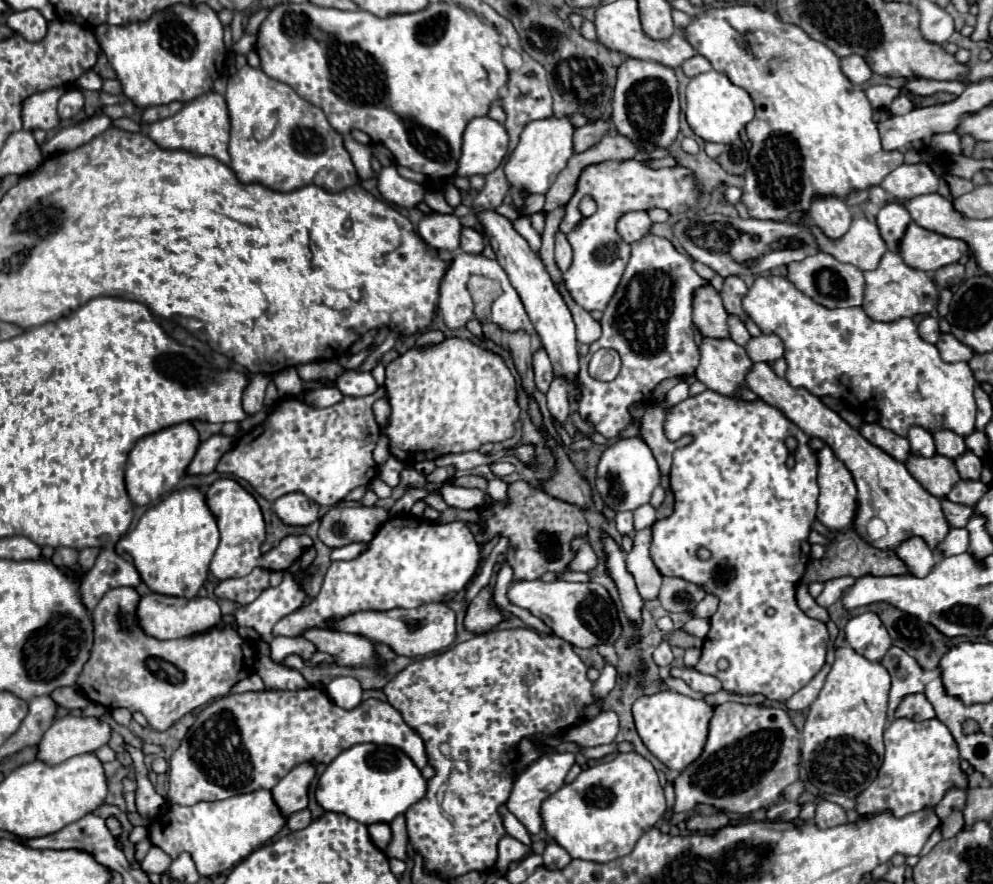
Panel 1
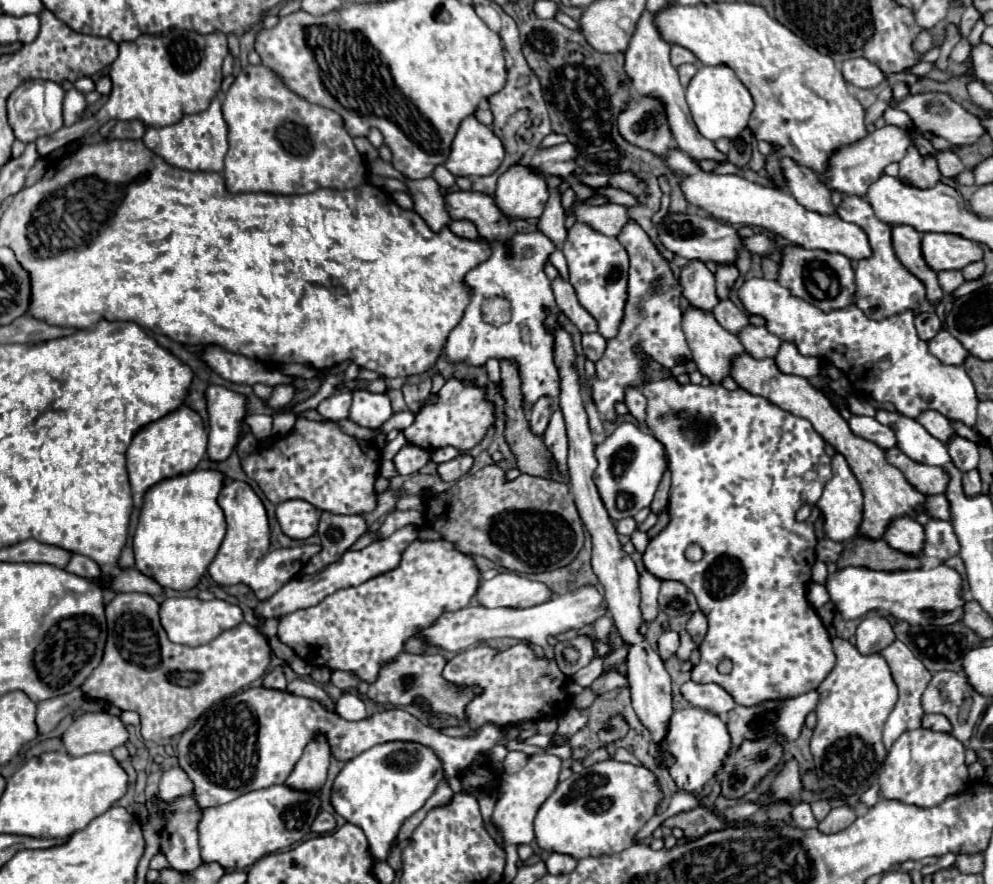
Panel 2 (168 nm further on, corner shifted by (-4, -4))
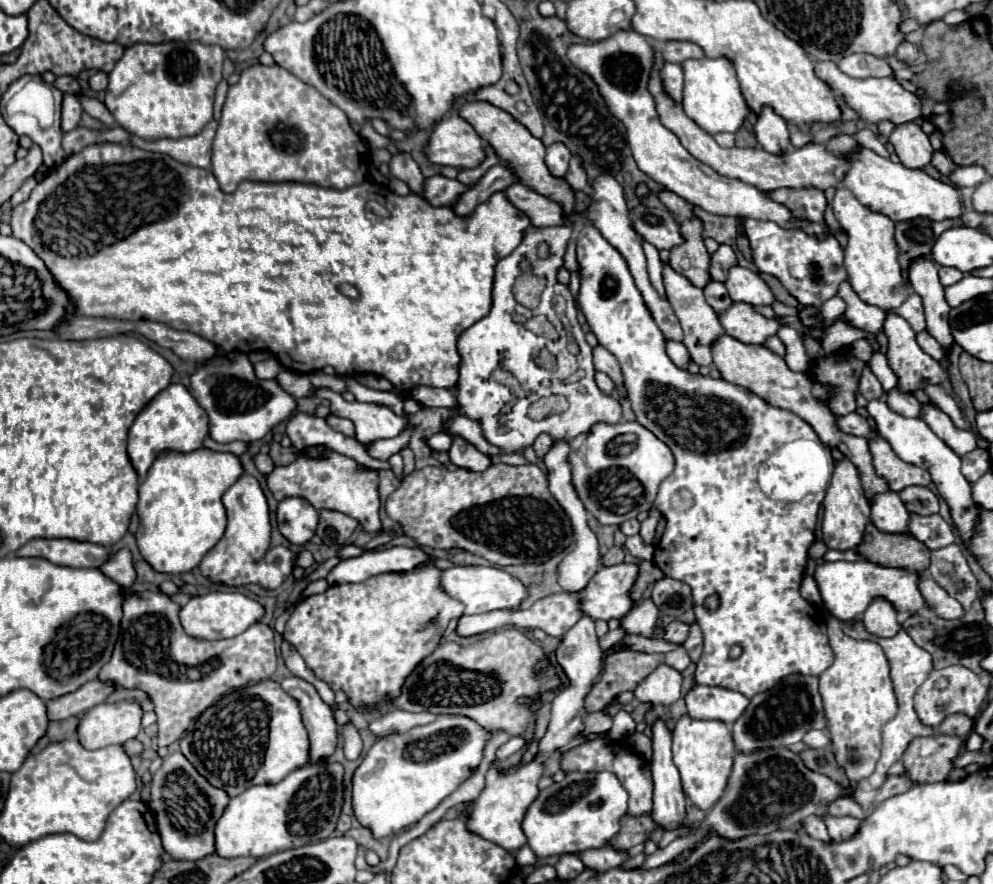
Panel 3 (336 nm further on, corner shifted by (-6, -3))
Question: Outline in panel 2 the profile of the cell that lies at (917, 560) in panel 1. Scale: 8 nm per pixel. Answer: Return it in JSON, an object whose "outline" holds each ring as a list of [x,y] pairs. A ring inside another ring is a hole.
{"outline":[[[909,516],[893,520],[885,532],[885,542],[891,548],[895,548],[903,554],[909,554],[909,556],[923,554],[923,540],[925,540],[923,526]]]}

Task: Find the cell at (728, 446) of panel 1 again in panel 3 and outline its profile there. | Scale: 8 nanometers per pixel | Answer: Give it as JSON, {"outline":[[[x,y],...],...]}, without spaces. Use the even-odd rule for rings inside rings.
{"outline":[[[585,225],[577,237],[577,261],[581,265],[581,291],[577,301],[587,317],[589,329],[599,345],[617,357],[637,421],[653,431],[675,455],[675,469],[661,483],[655,499],[655,507],[667,519],[667,527],[653,561],[667,577],[687,583],[693,591],[697,625],[703,631],[703,655],[697,663],[695,681],[699,685],[733,689],[751,699],[791,673],[821,675],[833,663],[825,619],[819,607],[809,605],[799,595],[799,583],[807,565],[807,549],[815,539],[813,531],[819,505],[833,473],[835,460],[831,447],[821,441],[817,443],[813,427],[801,417],[787,409],[767,405],[749,389],[699,373],[691,375],[687,369],[677,367],[665,353],[665,337],[635,287],[625,259],[593,225]],[[681,491],[689,491],[691,495],[677,495]],[[713,593],[719,595],[721,603],[715,611],[709,611],[703,607],[703,601]],[[735,643],[743,647],[743,655],[729,659],[729,649]]]}

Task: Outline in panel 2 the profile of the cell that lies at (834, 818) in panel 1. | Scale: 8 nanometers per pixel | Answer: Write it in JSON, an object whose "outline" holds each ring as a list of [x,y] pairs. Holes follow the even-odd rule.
{"outline":[[[839,806],[839,808],[833,808],[827,818],[823,822],[819,822],[819,830],[823,834],[833,834],[847,828],[853,820],[855,820],[855,810],[849,808],[849,806]]]}

